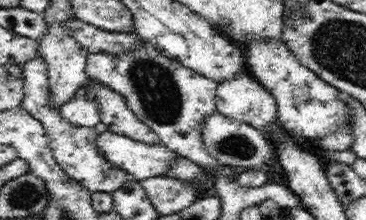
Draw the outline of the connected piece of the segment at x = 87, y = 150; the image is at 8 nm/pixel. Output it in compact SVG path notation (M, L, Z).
M39 55L24 63L24 99L22 106L29 111L31 116L43 124L53 156L63 168L63 171L66 171L71 179L78 181L84 188L92 193L104 192L112 195L115 191L119 191L119 188L123 188L127 182L133 180L127 170L113 164L101 153L101 149L99 149L100 133L97 132L97 128L69 123L61 115L61 108L54 106L47 67L45 67L45 63Z

